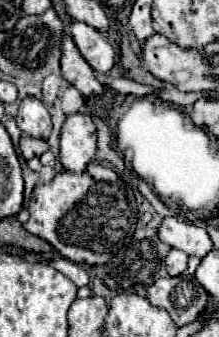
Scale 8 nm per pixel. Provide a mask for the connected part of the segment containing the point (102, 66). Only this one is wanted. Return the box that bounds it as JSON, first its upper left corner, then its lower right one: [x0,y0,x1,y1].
[69,22,115,74]

